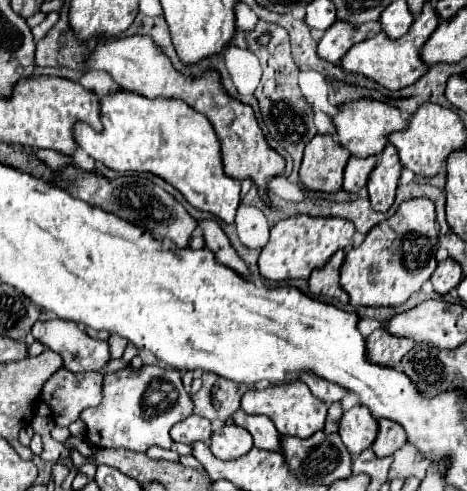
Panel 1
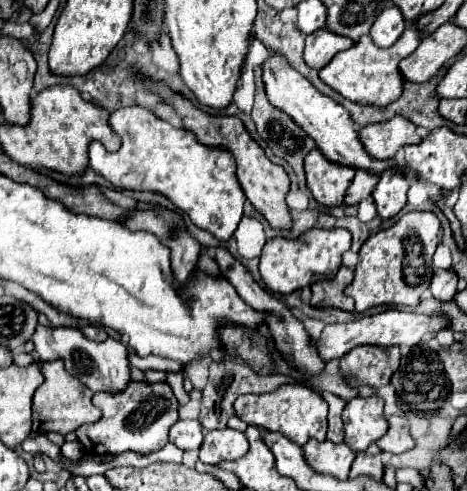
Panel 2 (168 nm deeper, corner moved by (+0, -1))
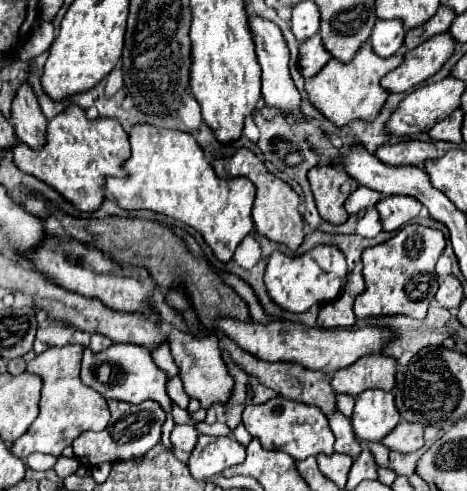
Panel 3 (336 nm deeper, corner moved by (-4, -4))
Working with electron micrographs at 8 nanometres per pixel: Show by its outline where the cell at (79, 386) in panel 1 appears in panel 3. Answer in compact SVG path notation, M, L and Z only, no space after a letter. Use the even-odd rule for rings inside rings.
M62 346L62 348L48 348L40 356L28 362L26 370L30 374L36 374L44 380L42 386L42 398L40 398L40 414L28 428L24 436L20 436L14 446L12 454L18 458L26 458L32 452L44 452L44 454L60 454L66 446L74 442L82 432L86 430L104 430L110 420L108 404L106 400L92 390L90 386L84 386L80 382L80 358L82 358L82 346Z

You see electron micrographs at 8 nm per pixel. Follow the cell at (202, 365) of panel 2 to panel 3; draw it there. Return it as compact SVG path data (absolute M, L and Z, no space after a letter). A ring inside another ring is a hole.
M220 404L216 405L220 408L217 422L214 424L207 424L205 422L196 422L195 426L201 434L212 436L230 436L232 431L226 426L224 418L224 410Z

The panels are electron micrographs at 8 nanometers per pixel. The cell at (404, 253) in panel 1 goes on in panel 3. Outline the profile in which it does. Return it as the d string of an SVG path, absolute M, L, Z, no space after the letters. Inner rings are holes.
M408 224L390 240L366 248L362 252L366 290L358 294L358 300L354 300L354 314L358 318L382 314L406 314L412 318L424 318L430 296L434 296L438 290L438 282L434 280L434 266L444 246L446 240L440 230Z

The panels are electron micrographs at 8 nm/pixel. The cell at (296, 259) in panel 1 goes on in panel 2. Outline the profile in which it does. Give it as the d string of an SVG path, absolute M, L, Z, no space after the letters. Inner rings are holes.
M310 229L298 239L272 239L264 245L260 257L260 277L272 293L290 295L298 289L310 287L316 281L330 279L340 269L342 253L350 249L352 235L346 229Z

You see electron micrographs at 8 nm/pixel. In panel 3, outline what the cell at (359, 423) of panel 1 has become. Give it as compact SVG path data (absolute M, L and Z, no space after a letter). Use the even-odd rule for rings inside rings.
M366 390L356 396L352 428L358 442L380 442L400 422L394 396L382 390Z

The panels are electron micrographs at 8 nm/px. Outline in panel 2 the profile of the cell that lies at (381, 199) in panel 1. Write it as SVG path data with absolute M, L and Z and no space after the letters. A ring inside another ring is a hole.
M386 171L386 175L380 175L380 181L372 197L376 203L378 215L382 219L394 217L406 205L408 187L410 187L410 181L402 179L402 175L390 175L390 171Z

